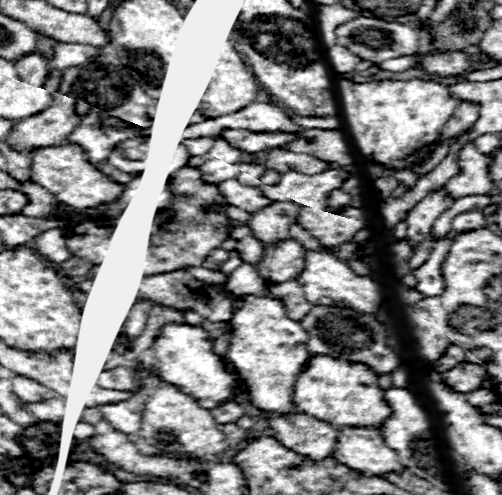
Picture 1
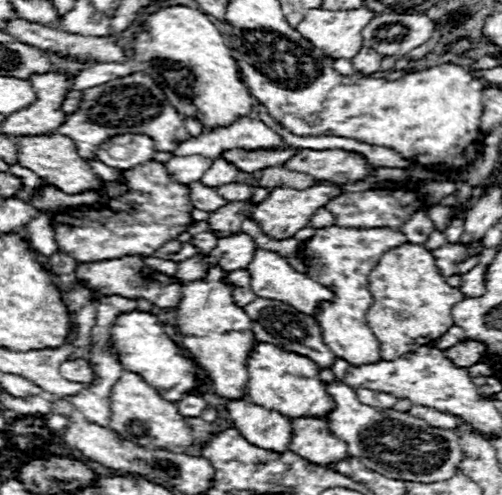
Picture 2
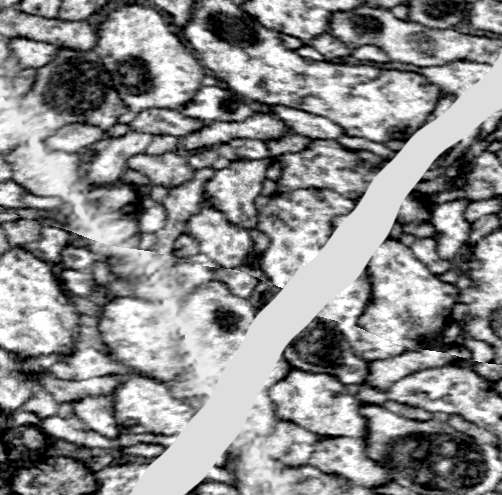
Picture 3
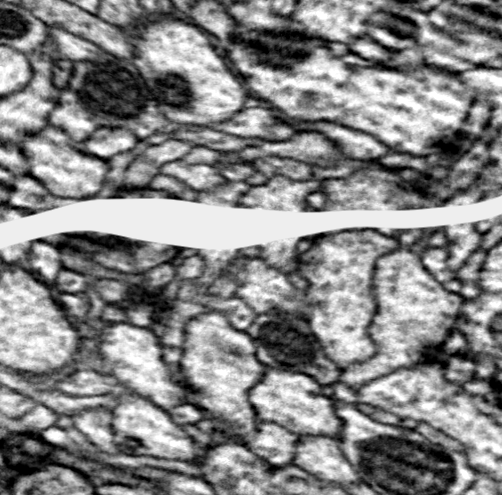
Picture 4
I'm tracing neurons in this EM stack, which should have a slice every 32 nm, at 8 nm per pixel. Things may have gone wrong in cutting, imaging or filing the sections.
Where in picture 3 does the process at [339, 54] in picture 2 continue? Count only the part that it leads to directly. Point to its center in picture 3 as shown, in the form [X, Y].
[298, 10]

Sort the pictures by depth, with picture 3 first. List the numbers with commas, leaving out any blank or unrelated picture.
3, 4, 1, 2

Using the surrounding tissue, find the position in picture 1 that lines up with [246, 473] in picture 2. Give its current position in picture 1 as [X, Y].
[281, 479]

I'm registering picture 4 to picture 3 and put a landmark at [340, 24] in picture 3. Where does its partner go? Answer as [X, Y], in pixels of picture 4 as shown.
[381, 28]

